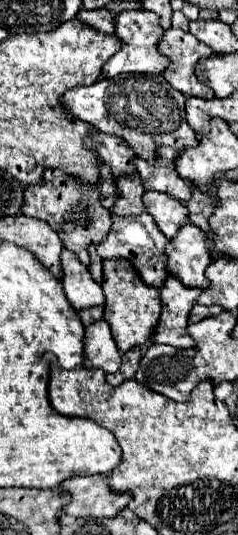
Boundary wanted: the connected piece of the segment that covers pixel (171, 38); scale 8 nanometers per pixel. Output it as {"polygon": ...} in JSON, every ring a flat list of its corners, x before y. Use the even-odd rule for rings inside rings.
{"polygon":[[169,28,159,48,171,58,171,64,163,72,163,76,173,88,181,90,185,96,215,98,215,92,209,86,205,86,195,74,197,62,203,56,213,56,213,50,207,44,201,44,189,32]]}

